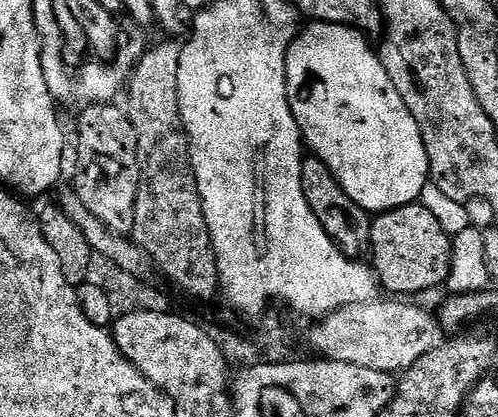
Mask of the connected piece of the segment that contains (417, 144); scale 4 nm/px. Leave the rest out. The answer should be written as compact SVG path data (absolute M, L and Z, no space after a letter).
M315 21L307 24L294 38L294 42L290 44L290 50L286 56L286 90L288 91L288 103L292 107L292 115L294 116L294 124L302 131L302 140L305 148L309 150L313 156L319 157L329 168L332 176L342 184L342 189L349 195L352 200L365 209L371 215L379 213L387 213L390 209L399 209L405 205L415 204L421 198L424 187L430 181L430 164L428 163L428 155L424 147L424 139L420 127L416 123L416 119L412 115L412 111L408 111L408 107L404 103L404 99L400 95L400 91L396 91L396 87L392 83L392 79L388 79L388 71L384 71L382 66L382 58L377 52L370 50L370 45L365 36L359 33L357 29L351 29L348 25L333 25L327 21Z

